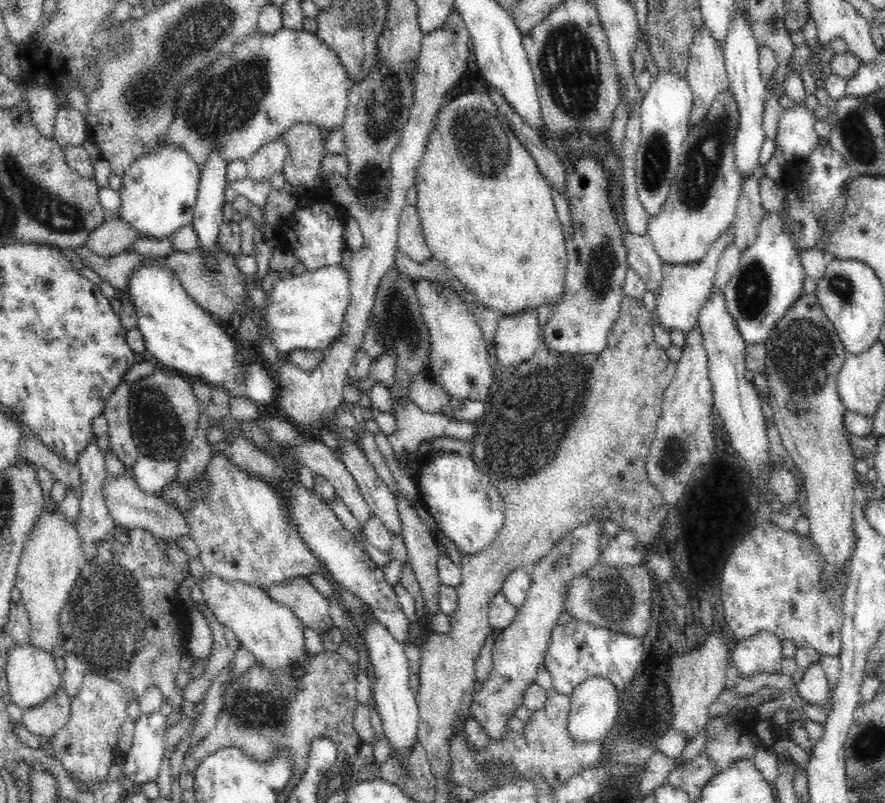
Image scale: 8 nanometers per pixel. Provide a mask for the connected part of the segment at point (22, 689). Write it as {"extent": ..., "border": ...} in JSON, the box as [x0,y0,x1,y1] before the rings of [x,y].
{"extent":[5,645,62,709],"border":[[[30,645],[14,646],[7,655],[5,674],[11,702],[21,709],[29,709],[42,704],[50,694],[62,685],[61,674],[54,662],[54,654]]]}

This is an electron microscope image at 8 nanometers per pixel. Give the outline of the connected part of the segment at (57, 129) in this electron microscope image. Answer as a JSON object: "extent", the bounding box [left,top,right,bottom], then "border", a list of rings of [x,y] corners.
{"extent":[53,104,89,147],"border":[[[60,104],[55,116],[53,139],[62,147],[66,144],[82,146],[89,135],[89,129],[82,114],[68,104]]]}

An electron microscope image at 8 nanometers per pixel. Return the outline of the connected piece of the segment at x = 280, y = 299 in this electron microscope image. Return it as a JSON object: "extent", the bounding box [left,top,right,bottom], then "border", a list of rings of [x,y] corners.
{"extent":[255,265,350,358],"border":[[[340,265],[326,266],[305,271],[298,276],[274,282],[266,295],[266,308],[255,308],[255,319],[260,340],[272,340],[279,356],[288,358],[290,350],[305,348],[307,351],[326,350],[342,330],[342,316],[350,304],[348,269]]]}

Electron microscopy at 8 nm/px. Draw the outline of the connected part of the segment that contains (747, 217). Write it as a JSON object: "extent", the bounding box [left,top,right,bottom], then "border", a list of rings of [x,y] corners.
{"extent":[730,174,765,251],"border":[[[748,174],[743,179],[737,217],[730,228],[734,233],[733,243],[742,251],[750,246],[750,242],[754,242],[754,232],[758,230],[758,220],[765,212],[760,202],[759,180],[753,174]]]}

